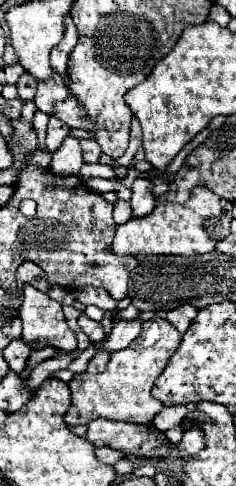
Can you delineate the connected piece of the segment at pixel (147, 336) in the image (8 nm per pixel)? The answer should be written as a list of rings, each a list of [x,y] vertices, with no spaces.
[[[153,318],[143,322],[141,334],[123,350],[113,352],[111,360],[101,374],[75,374],[69,382],[71,390],[71,408],[65,414],[69,426],[89,424],[95,418],[123,420],[135,424],[151,424],[157,412],[163,410],[163,404],[151,396],[151,388],[157,376],[165,370],[169,358],[181,344],[181,334],[165,318]]]

